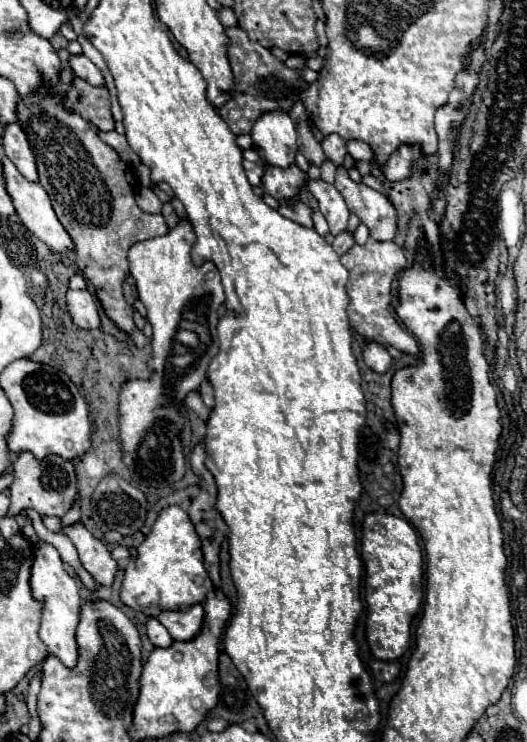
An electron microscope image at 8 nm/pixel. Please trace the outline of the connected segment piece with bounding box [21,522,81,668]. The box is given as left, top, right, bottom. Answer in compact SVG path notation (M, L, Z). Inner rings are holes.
M27 522L25 528L21 528L23 536L29 538L35 544L35 564L33 564L33 574L31 574L31 586L33 586L33 594L37 594L43 602L43 616L41 616L41 628L39 628L39 638L43 640L43 644L47 646L49 654L57 656L67 668L75 668L77 666L77 658L79 658L79 648L77 648L77 640L75 640L75 628L79 624L79 610L81 610L81 596L77 590L75 580L65 572L63 562L59 558L59 552L47 544L41 542L35 532L33 526Z

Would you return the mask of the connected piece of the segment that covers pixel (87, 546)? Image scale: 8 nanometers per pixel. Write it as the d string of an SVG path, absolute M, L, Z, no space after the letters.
M81 522L66 526L65 534L71 538L71 542L75 544L79 558L83 562L83 566L87 568L87 572L103 586L111 586L115 572L119 568L117 560L113 560L111 550L107 548L107 544L103 540L97 540Z

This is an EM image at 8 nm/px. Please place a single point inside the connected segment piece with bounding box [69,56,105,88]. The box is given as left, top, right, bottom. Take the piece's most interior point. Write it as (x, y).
(83, 67)

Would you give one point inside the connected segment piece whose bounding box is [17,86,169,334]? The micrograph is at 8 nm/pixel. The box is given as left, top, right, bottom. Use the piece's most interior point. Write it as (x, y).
(91, 189)

